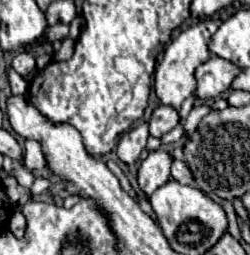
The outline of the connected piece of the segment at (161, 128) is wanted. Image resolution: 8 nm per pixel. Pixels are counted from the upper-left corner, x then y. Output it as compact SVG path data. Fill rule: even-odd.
M158 105L150 117L150 135L162 137L180 123L180 113L170 105Z

